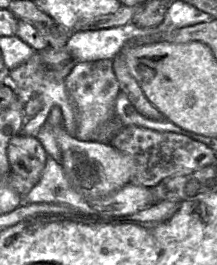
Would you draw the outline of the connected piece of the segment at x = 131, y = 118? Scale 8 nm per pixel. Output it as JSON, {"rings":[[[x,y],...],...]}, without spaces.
{"rings":[[[121,92],[117,95],[114,103],[114,115],[124,126],[135,125],[158,132],[182,134],[182,128],[168,120],[154,120],[140,114]]]}

